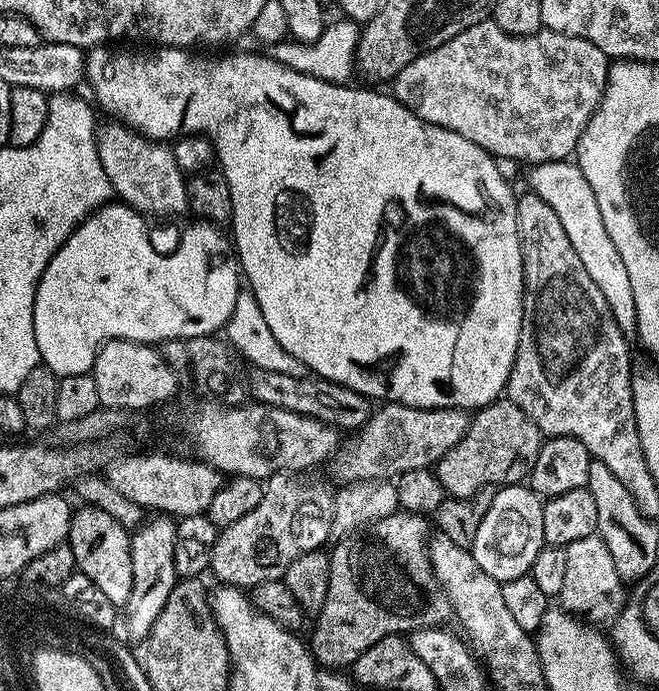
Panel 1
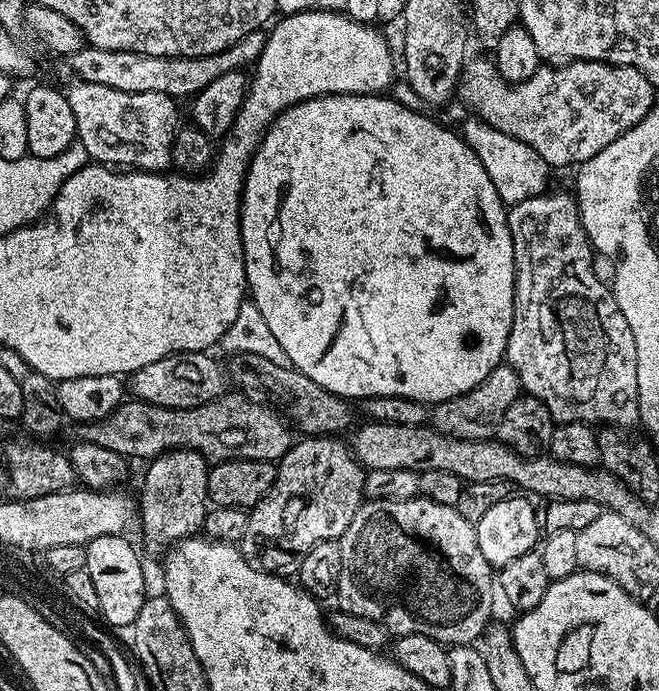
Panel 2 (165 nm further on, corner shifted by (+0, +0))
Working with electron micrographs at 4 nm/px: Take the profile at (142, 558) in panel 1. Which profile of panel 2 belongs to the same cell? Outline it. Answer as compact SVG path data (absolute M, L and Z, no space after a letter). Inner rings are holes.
M190 448L172 449L149 461L140 486L140 500L138 496L138 524L140 520L150 551L167 550L203 527L210 504L209 467L204 456Z

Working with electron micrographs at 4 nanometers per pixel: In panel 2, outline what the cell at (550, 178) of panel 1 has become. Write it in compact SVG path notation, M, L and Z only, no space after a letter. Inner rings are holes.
M468 118L462 127L465 142L478 154L478 162L482 162L482 170L490 174L490 182L494 182L494 190L498 190L498 198L504 205L511 206L531 196L540 196L549 187L549 164L538 154L538 150L530 150L526 142L518 142L518 138L510 138L510 134L502 134L502 130L494 130L485 120Z

